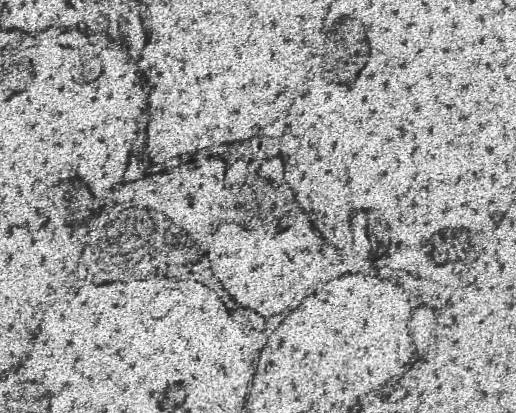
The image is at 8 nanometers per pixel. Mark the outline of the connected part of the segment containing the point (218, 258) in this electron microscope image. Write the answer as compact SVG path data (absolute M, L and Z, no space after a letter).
M248 175L242 183L228 185L226 207L222 223L218 225L214 239L208 249L208 259L212 263L214 279L246 309L270 317L280 315L295 299L308 289L323 283L325 266L322 265L322 241L314 231L312 223L304 217L304 209L296 201L296 193L284 181L276 183L262 175Z

